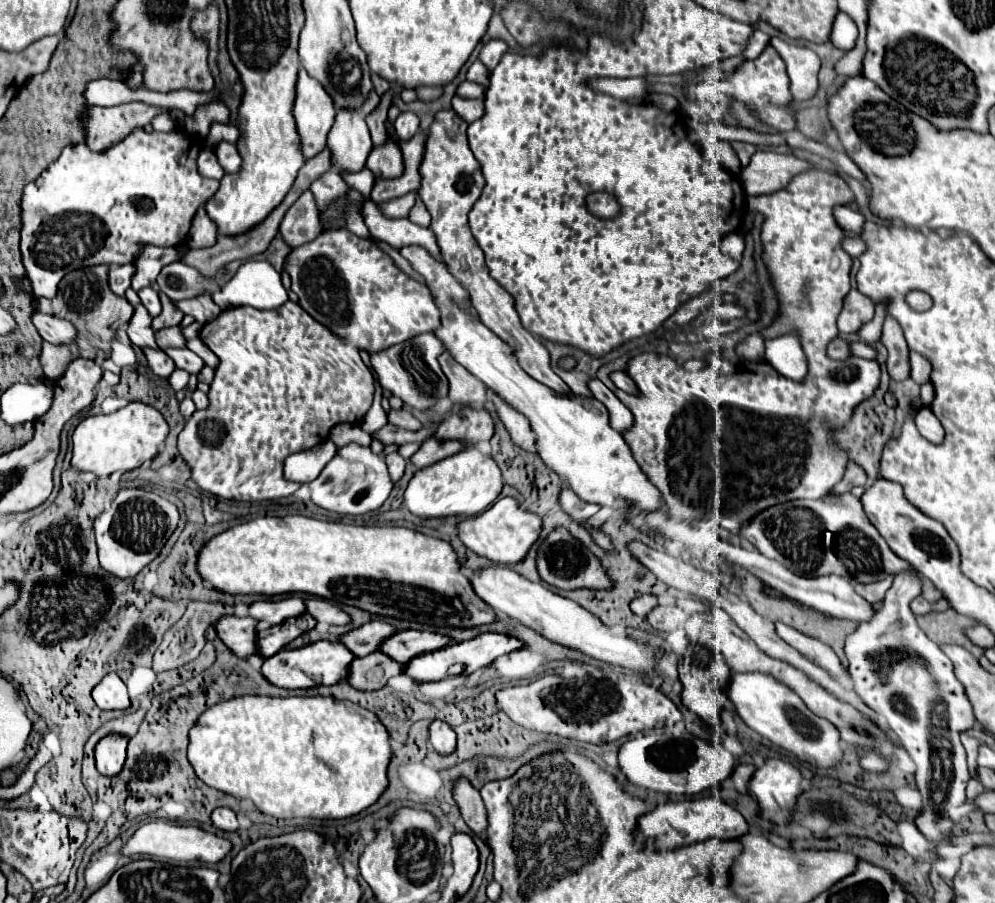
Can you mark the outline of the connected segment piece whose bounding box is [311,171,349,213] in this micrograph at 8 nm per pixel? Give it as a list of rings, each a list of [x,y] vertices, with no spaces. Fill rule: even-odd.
[[[327,171],[323,173],[313,185],[311,185],[311,193],[315,197],[317,209],[319,213],[323,213],[323,209],[327,207],[327,203],[343,199],[349,191],[349,185],[339,177],[339,173],[335,171]]]

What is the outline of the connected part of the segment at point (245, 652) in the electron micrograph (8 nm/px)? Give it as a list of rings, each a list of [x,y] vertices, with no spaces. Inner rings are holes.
[[[235,615],[223,617],[215,623],[215,629],[221,637],[221,641],[237,655],[237,657],[249,657],[257,653],[255,637],[257,637],[257,621],[253,617],[239,619]]]

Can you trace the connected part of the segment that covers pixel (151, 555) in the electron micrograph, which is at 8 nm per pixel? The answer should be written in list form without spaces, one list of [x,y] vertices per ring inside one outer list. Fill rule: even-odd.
[[[121,489],[111,509],[101,513],[95,523],[95,539],[99,549],[99,563],[115,577],[135,577],[147,563],[151,563],[177,527],[179,511],[165,497],[143,489]]]

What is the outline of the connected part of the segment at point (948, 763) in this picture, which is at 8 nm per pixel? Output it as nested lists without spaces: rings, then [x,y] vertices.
[[[899,573],[885,595],[883,609],[879,607],[871,621],[859,623],[859,627],[847,637],[845,655],[849,659],[849,675],[853,677],[855,693],[889,723],[917,765],[915,781],[923,795],[923,807],[915,825],[933,849],[937,849],[947,843],[947,833],[933,823],[937,811],[931,803],[931,791],[947,793],[943,805],[965,803],[969,771],[959,735],[975,725],[975,715],[965,695],[965,687],[953,673],[953,663],[945,657],[939,645],[921,631],[909,609],[911,599],[917,595],[921,595],[921,577]]]

